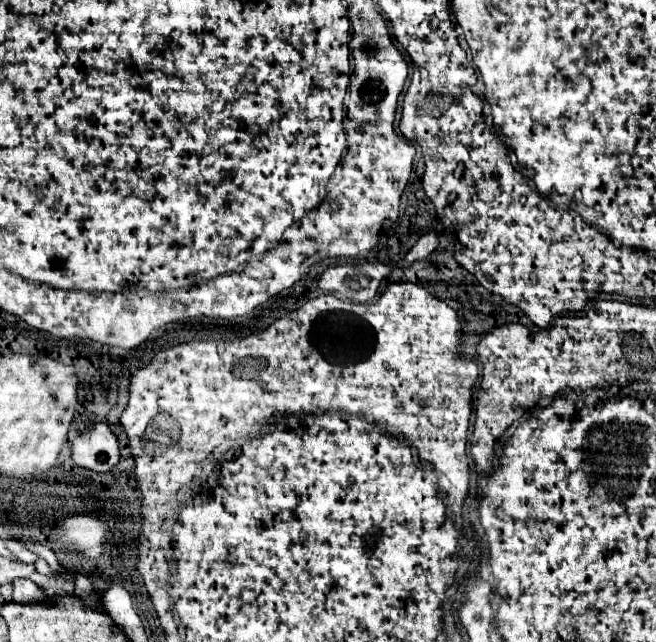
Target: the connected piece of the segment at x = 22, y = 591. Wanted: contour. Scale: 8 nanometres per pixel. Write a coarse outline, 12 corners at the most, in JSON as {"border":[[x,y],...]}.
{"border":[[31,580],[13,582],[13,600],[27,604],[43,600]]}

